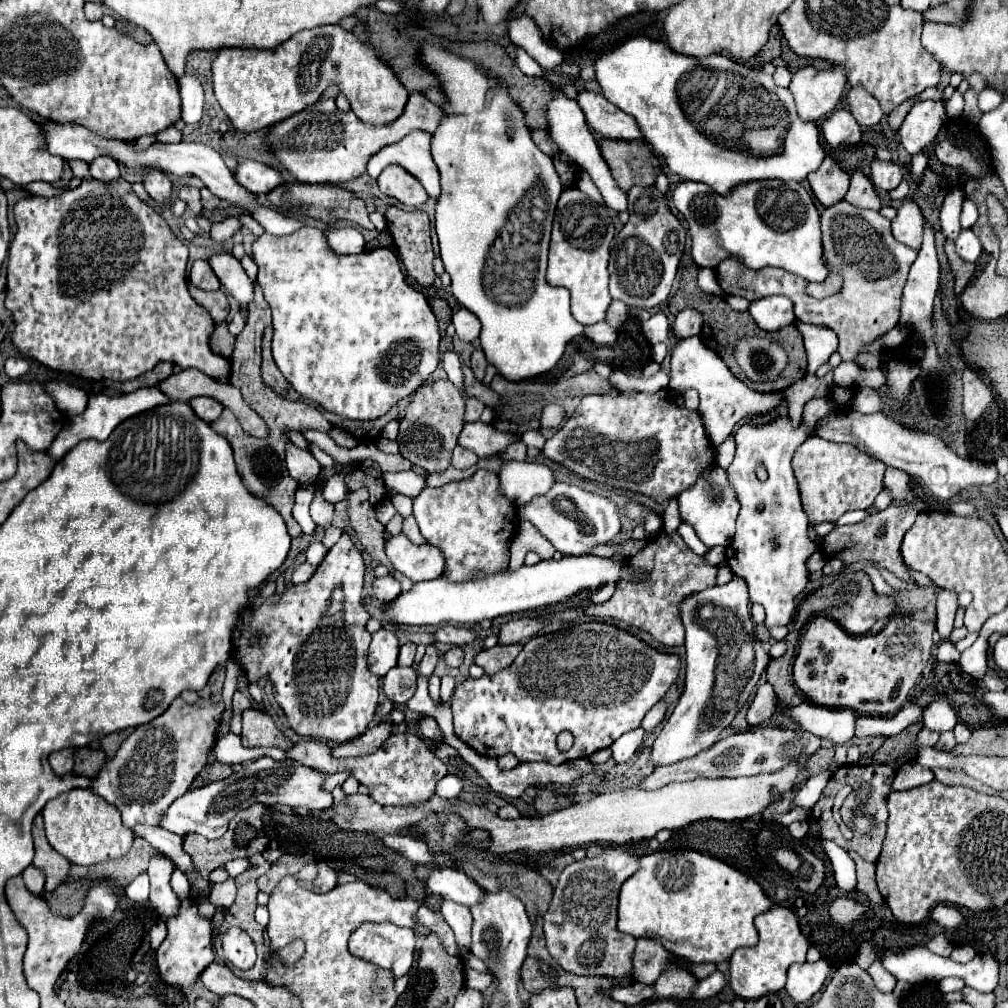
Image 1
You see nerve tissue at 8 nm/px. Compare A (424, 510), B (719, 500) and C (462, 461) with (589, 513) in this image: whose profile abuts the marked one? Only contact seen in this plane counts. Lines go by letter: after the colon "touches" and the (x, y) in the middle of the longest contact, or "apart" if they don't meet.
A: touches (515, 514)
B: apart
C: apart

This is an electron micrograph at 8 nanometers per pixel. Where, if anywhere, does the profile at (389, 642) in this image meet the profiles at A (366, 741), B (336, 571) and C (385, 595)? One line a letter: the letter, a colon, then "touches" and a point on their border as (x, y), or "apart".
A: apart
B: touches (367, 660)
C: apart

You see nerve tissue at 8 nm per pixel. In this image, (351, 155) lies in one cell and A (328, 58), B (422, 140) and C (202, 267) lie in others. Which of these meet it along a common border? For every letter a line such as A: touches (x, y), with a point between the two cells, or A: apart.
A: touches (381, 125)
B: touches (396, 142)
C: apart

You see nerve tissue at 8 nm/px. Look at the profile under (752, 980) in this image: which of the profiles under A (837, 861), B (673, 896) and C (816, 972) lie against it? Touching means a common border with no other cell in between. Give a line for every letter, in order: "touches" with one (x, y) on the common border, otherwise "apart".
A: apart
B: touches (756, 930)
C: touches (786, 973)

